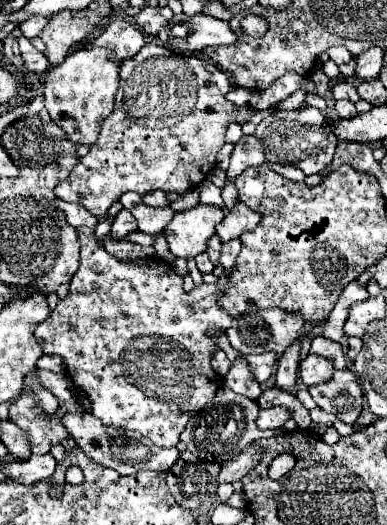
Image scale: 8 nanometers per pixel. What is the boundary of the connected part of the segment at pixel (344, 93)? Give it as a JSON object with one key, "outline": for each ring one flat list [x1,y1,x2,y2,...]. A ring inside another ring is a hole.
{"outline":[[338,81,336,85,332,85,332,95,334,95,334,99,350,99,352,103,360,101,356,87,350,85,348,81]]}

